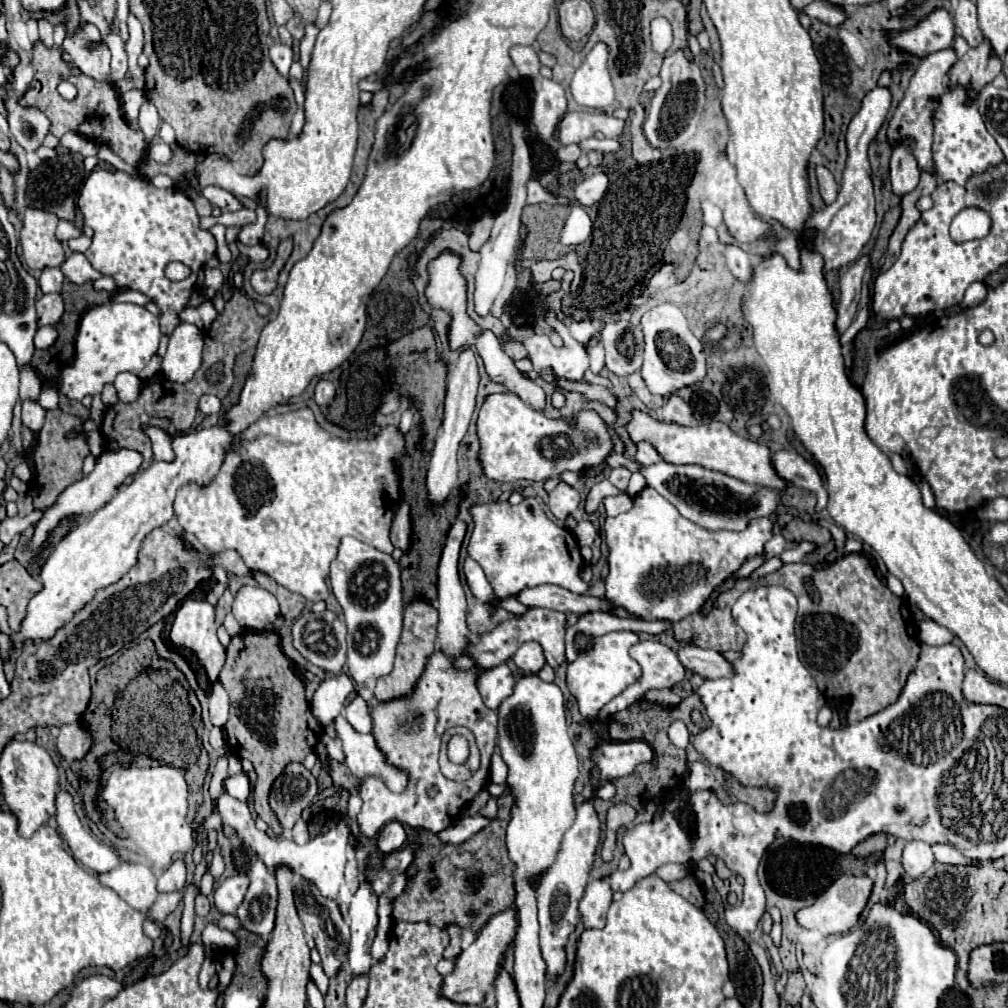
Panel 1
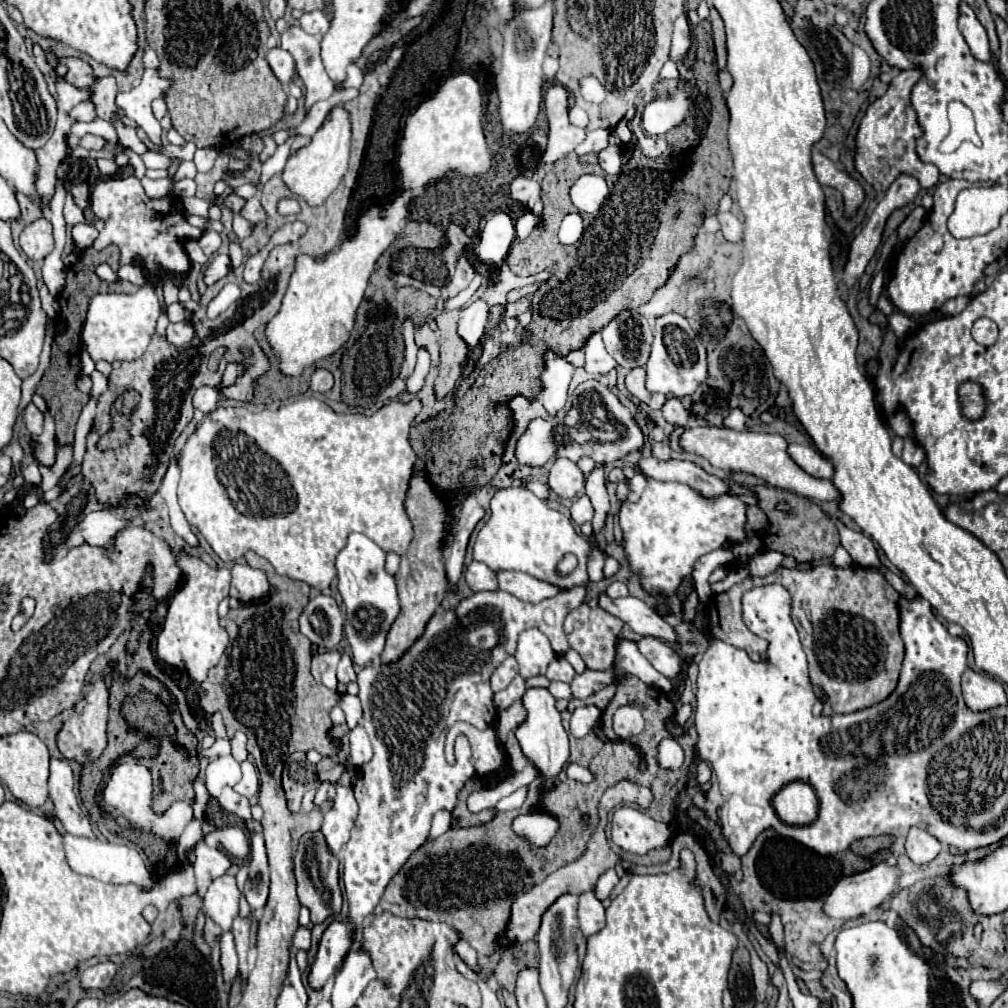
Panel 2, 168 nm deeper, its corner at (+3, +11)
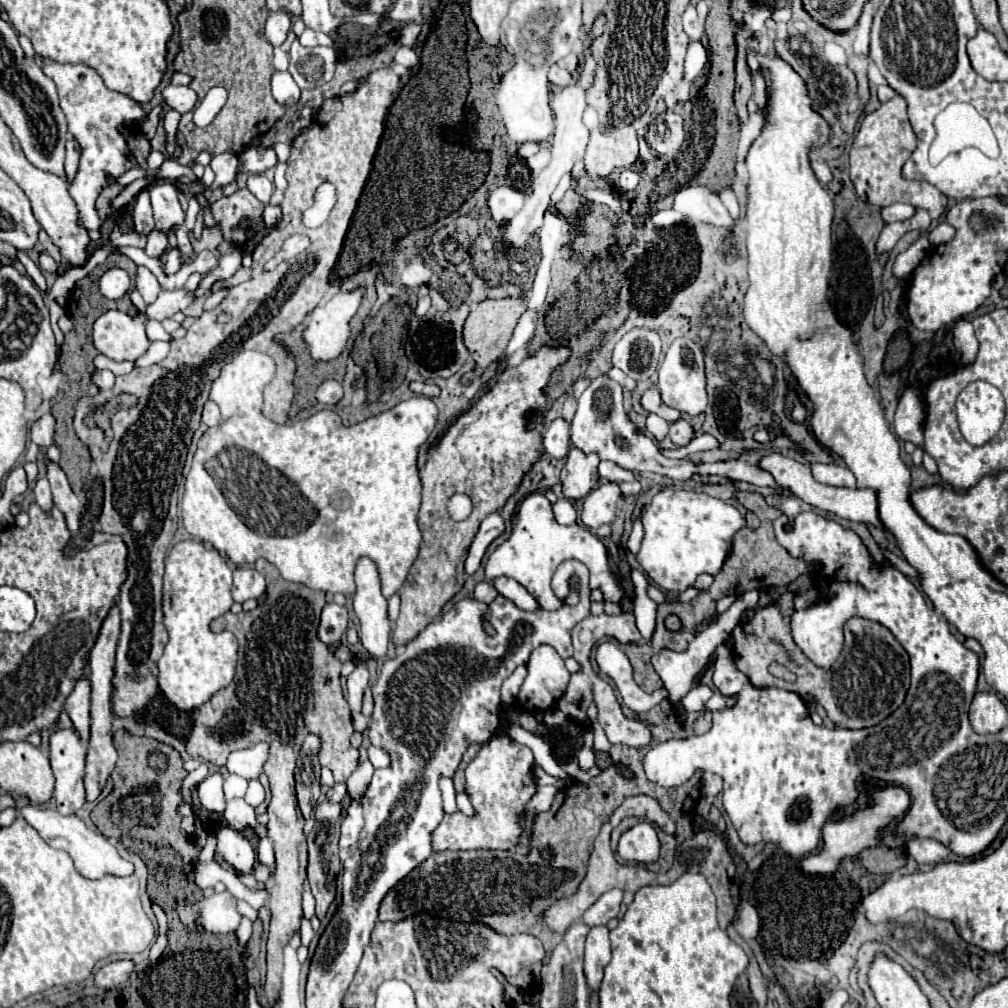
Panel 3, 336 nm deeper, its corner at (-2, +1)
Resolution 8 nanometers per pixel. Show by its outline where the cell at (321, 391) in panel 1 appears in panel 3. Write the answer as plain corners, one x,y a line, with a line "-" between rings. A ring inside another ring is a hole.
324,381
318,387
316,397
318,397
318,403
332,407
332,405
336,405
342,399
342,385
338,381

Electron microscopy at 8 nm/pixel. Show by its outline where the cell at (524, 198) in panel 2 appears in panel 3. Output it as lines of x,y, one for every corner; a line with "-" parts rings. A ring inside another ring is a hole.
503,185
490,193
490,205
492,207
496,205
500,209
500,213
502,213
500,221
506,223
510,217
514,217
522,209
524,195
520,191
516,191
512,186

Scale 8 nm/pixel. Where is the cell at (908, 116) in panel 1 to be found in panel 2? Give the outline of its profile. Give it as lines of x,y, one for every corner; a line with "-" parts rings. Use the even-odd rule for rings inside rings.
919,67
907,69
907,71
899,71
893,77
887,93
867,107
865,117
863,117
861,125
859,125
855,169
877,191
885,191
889,187
889,183
899,173
913,175
915,179
919,179
919,183
921,183
923,189
931,189
931,187
935,187
939,183
939,171
937,171
937,167
933,163
921,161
919,155
917,155
917,151
915,151
917,139
923,135
923,127
919,125
917,113
911,107
911,89
921,79
921,75
923,75
923,69
919,69

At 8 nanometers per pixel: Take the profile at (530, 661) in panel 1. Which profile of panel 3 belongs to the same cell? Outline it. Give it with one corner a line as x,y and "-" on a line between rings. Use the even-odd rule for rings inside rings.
538,647
528,661
528,677
524,679
516,697
518,709
526,713
548,711
566,693
570,671
554,647

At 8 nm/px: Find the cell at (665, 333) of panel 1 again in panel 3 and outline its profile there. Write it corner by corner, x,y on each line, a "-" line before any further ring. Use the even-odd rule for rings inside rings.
676,339
660,369
658,369
658,391
662,395
662,401
666,405
670,405
672,409
678,409
680,413
688,413
688,415
700,415
706,409
706,377
704,377
704,353
702,349
690,341
690,339

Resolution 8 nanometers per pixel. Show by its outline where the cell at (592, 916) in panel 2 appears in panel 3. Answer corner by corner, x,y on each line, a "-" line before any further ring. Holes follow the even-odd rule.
594,927
588,933
586,939
586,953
584,953
584,973
588,987
592,991
600,989
604,967
610,961
610,939
608,939
608,927

